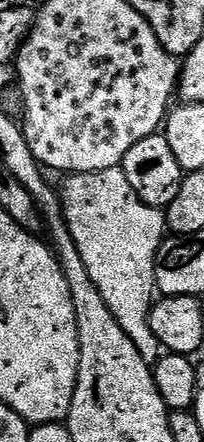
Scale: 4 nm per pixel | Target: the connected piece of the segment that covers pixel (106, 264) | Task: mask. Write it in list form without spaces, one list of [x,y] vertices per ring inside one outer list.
[[[121,167],[100,170],[99,172],[76,172],[65,177],[66,185],[61,185],[60,195],[62,209],[70,227],[72,238],[80,250],[80,258],[84,258],[84,266],[96,282],[108,310],[124,326],[124,330],[134,340],[140,350],[144,362],[155,365],[160,362],[164,349],[160,338],[152,334],[150,325],[150,309],[156,303],[156,262],[163,240],[167,239],[168,229],[163,209],[153,208],[143,202],[132,190],[128,178],[124,178]]]

